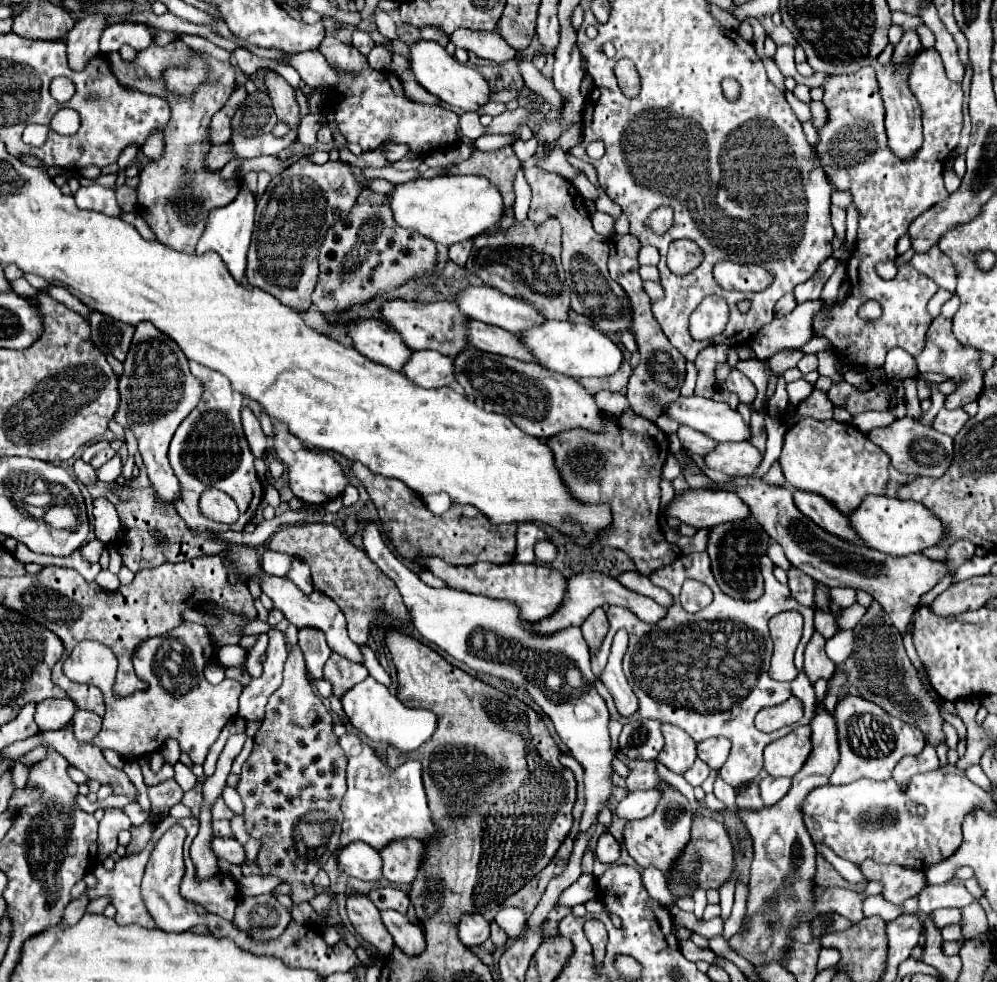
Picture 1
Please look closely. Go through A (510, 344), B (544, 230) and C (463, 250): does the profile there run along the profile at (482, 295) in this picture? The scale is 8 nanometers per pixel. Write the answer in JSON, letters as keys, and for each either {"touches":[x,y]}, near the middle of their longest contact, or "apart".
{"A":{"touches":[492,325]},"B":{"touches":[518,299]},"C":"apart"}

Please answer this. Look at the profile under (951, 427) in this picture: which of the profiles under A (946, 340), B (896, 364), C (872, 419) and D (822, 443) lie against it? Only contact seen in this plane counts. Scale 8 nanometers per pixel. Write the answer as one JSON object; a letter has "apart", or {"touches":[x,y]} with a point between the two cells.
{"A":{"touches":[952,408]},"B":"apart","C":"apart","D":"apart"}

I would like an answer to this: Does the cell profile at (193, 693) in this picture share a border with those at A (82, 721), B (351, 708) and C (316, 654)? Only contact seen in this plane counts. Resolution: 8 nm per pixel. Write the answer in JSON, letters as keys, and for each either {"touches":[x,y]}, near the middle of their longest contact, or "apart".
{"A":{"touches":[99,731]},"B":"apart","C":"apart"}

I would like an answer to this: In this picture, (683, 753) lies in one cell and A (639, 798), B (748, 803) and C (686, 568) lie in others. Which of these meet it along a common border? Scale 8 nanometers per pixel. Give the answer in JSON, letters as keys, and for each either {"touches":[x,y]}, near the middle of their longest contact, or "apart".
{"A":"apart","B":"apart","C":{"touches":[682,729]}}

